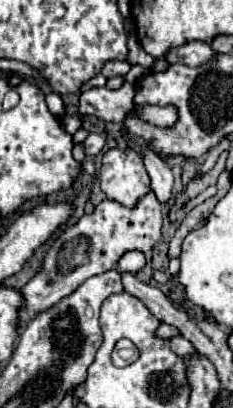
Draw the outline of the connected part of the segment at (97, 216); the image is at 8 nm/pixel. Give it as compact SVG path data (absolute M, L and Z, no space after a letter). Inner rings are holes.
M151 192L145 194L131 210L113 200L99 202L91 214L83 214L77 224L63 230L63 234L47 250L43 268L23 288L19 288L23 308L19 310L17 326L25 328L41 312L53 308L65 296L73 294L79 288L79 284L85 282L87 278L117 268L117 260L123 256L123 252L127 250L151 252L153 246L161 240L161 226L163 208L159 206L159 202L155 202L155 194Z

